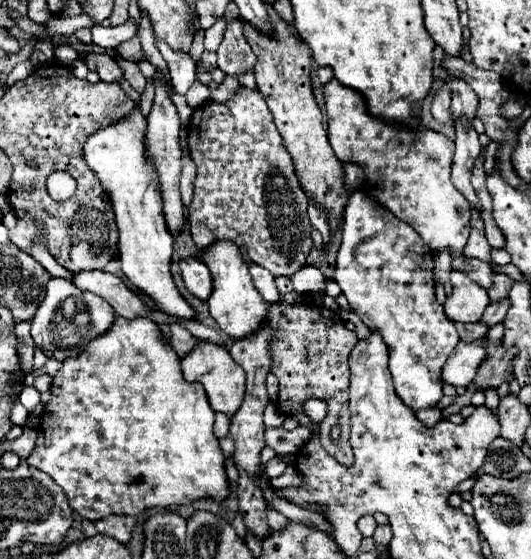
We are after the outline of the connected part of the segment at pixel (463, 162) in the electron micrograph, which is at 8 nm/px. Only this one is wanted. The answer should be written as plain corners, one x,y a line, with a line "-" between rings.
454,126
456,128
456,152
454,152
454,162
452,162
452,184
464,194
464,198
470,202
470,206
478,212
482,212
482,206
478,202
478,196
470,184
470,172
474,168
476,158
482,152
482,146
478,142
478,134
474,128
466,130
464,126

